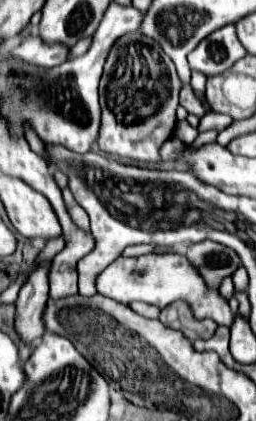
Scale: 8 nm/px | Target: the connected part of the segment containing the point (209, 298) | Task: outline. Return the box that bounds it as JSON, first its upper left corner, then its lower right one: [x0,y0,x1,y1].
[97,251,235,327]

